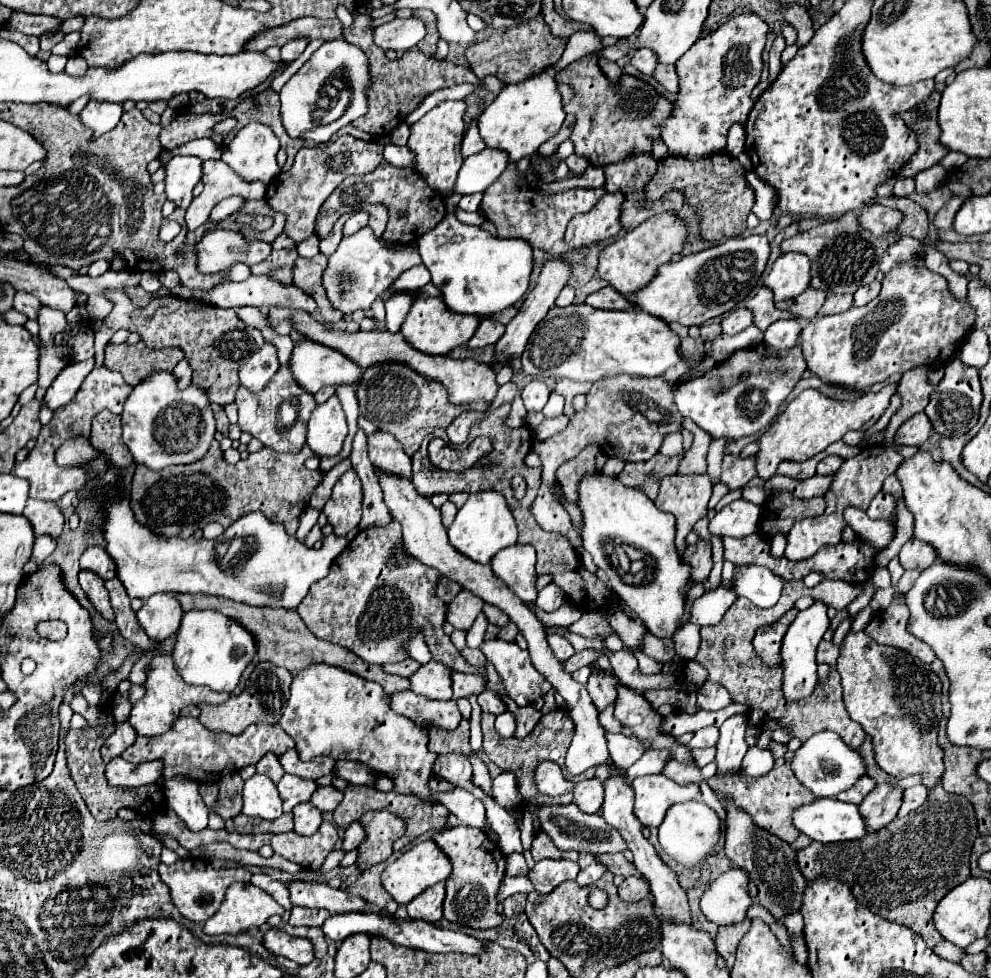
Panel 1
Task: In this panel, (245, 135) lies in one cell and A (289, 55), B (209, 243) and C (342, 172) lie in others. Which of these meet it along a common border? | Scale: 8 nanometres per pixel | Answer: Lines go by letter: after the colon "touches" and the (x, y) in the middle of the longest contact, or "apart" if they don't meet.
A: apart
B: apart
C: touches (275, 176)

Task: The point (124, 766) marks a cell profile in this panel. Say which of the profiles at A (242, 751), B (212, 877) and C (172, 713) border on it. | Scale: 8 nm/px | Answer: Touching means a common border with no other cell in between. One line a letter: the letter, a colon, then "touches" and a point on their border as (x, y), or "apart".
A: touches (145, 762)
B: apart
C: apart

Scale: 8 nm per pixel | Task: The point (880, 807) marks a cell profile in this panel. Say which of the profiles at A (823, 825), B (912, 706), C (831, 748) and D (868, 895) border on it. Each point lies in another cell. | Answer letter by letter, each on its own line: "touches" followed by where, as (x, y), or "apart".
A: touches (863, 817)
B: touches (876, 759)
C: touches (864, 761)
D: touches (883, 825)

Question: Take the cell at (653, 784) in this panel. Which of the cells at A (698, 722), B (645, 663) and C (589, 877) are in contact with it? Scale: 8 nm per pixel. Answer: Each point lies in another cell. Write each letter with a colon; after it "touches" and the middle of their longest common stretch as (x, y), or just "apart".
A: apart
B: apart
C: apart

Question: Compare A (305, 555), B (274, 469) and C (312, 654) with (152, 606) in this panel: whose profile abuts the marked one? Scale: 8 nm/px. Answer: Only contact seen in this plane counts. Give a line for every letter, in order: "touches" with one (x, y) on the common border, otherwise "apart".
A: touches (159, 592)
B: apart
C: touches (179, 602)

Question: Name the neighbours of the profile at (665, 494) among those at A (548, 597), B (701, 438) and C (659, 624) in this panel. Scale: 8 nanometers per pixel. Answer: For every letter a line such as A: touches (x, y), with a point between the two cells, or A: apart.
A: apart
B: touches (691, 473)
C: touches (675, 523)

